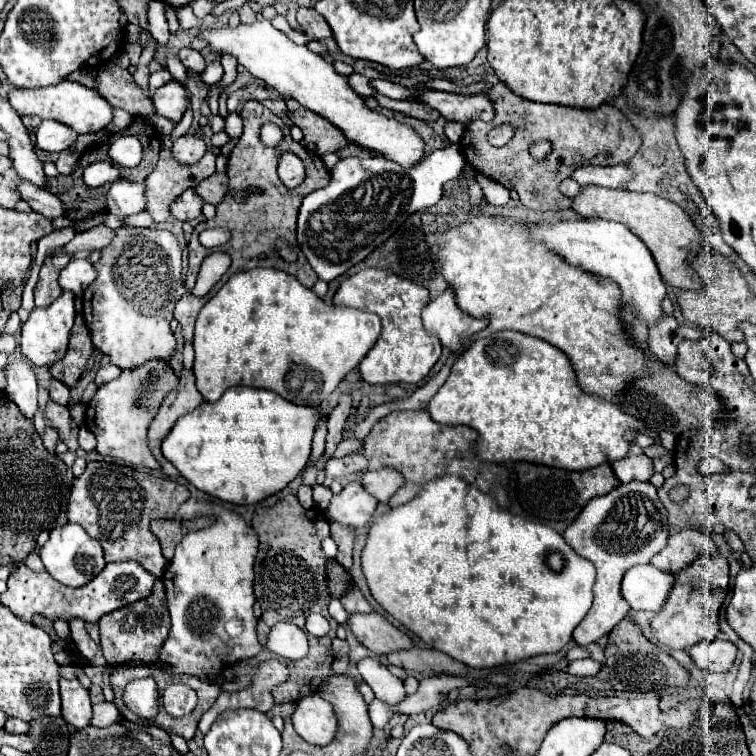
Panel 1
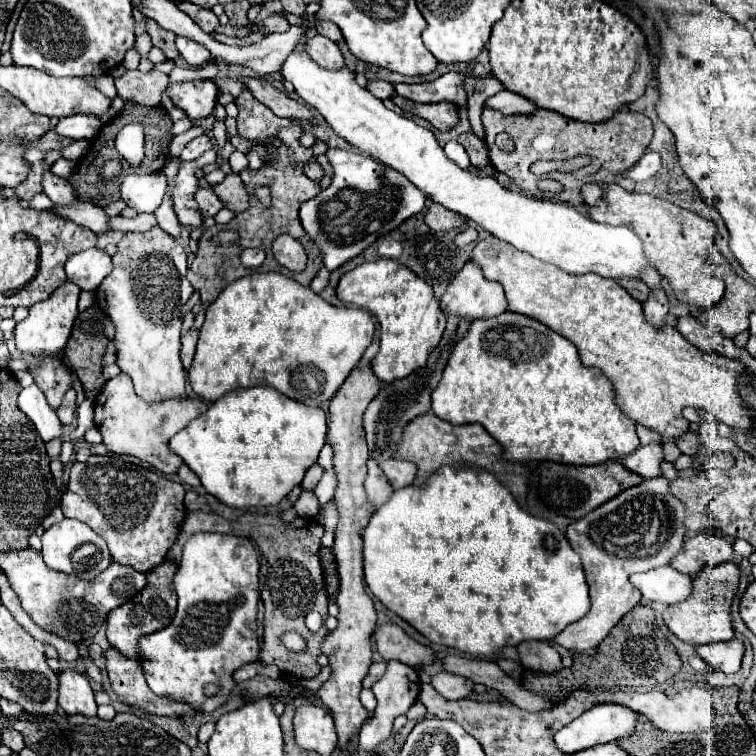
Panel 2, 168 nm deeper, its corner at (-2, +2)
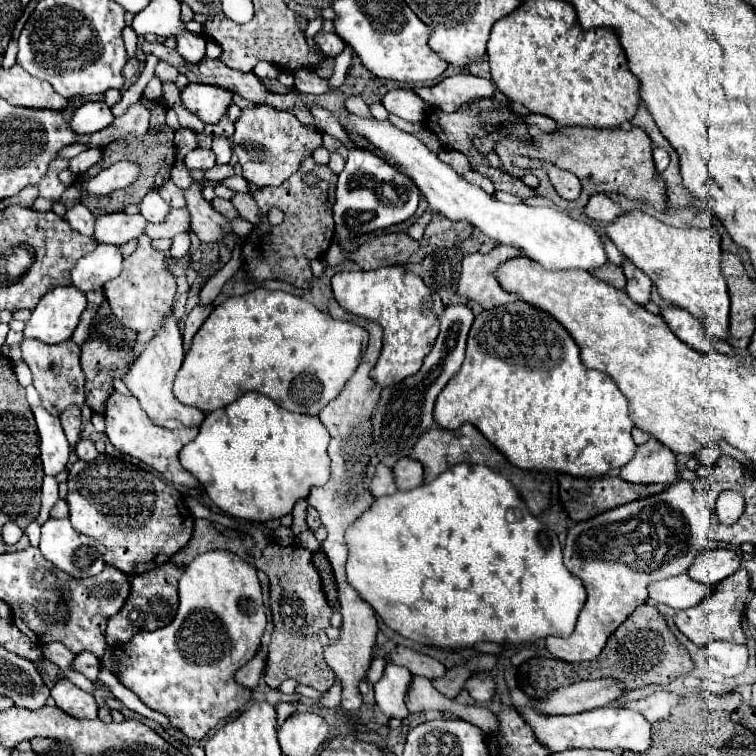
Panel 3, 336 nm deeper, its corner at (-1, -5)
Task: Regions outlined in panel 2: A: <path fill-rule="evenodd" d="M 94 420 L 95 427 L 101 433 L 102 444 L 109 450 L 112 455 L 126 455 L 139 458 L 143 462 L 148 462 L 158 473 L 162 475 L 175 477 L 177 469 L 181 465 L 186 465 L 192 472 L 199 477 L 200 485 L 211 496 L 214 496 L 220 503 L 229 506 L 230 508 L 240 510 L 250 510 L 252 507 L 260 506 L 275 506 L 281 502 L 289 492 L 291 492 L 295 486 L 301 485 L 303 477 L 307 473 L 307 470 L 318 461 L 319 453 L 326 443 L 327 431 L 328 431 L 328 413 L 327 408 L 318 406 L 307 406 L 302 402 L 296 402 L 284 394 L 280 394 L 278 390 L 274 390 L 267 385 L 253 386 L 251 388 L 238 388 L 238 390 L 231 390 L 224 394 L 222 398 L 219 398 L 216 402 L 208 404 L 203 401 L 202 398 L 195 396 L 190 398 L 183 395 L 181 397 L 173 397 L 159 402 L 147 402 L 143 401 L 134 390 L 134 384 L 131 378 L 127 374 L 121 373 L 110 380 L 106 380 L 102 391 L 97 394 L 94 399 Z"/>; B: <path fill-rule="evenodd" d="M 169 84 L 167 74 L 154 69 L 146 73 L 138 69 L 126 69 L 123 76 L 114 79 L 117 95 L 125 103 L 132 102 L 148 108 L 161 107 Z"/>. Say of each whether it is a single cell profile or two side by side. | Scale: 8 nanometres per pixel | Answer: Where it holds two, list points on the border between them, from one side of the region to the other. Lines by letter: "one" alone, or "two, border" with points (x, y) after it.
A: two, border (209, 404), (202, 413), (189, 421), (167, 443), (183, 463)
B: one

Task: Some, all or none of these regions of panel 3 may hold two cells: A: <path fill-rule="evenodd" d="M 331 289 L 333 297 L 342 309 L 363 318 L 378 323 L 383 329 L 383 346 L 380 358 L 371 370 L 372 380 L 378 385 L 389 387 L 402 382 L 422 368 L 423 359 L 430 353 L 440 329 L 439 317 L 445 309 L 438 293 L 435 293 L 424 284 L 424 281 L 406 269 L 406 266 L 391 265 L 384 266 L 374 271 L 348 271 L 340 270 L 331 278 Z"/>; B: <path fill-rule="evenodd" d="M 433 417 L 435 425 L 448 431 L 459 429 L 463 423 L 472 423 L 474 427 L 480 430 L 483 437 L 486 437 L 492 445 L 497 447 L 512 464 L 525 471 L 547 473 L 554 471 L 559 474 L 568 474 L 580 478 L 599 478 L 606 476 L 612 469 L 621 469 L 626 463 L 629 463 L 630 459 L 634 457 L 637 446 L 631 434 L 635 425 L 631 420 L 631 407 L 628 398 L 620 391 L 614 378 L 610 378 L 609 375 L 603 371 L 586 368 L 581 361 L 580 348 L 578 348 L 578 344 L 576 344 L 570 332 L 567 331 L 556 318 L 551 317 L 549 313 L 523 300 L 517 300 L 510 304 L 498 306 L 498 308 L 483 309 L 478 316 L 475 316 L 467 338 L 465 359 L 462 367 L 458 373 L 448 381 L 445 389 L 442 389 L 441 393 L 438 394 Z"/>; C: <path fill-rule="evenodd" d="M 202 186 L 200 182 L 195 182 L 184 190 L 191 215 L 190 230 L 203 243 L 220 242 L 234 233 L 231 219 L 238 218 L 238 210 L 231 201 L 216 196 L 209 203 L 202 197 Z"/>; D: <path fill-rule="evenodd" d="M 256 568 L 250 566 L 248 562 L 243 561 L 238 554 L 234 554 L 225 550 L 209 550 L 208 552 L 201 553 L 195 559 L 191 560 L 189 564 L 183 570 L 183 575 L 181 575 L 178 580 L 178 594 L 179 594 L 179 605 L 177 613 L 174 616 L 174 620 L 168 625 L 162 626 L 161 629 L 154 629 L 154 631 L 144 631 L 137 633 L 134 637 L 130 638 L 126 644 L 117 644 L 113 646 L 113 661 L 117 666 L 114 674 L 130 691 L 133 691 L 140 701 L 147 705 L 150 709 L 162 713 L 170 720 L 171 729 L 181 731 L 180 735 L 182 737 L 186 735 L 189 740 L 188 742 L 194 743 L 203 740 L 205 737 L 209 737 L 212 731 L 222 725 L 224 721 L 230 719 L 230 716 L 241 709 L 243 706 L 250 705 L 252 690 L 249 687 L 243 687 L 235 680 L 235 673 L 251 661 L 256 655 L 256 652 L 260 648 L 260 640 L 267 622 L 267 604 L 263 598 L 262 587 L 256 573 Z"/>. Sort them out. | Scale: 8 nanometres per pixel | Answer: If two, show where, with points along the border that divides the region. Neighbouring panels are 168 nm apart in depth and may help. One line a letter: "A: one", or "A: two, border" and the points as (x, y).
A: one
B: one
C: two, border (211, 203), (222, 215), (230, 219)
D: one

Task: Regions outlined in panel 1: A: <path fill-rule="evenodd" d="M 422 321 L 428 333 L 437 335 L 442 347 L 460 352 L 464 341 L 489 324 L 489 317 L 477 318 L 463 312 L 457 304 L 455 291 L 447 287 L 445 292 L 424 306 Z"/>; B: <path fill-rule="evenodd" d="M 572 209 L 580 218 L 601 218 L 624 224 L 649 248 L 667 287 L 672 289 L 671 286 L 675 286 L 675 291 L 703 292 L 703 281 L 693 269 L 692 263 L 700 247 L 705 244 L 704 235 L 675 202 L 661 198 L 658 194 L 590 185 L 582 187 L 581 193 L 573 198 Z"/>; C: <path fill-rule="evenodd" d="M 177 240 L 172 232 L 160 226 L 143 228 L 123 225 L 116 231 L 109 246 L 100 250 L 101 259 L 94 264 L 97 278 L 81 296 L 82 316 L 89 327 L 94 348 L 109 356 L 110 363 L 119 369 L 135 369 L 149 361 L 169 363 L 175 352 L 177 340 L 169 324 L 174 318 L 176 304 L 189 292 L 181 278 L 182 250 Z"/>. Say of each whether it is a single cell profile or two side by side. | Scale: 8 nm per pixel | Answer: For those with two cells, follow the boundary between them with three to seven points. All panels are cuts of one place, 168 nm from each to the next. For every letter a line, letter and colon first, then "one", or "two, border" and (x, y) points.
A: one
B: one
C: one

